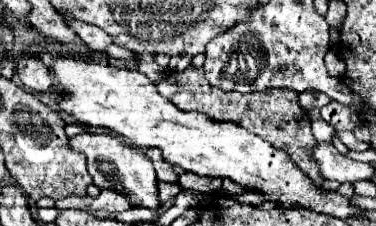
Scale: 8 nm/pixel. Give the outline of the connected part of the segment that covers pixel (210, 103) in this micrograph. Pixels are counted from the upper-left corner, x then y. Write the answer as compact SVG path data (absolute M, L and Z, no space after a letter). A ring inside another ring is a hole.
M189 66L183 72L173 72L167 70L165 76L159 80L159 92L171 100L179 110L187 112L203 112L211 116L213 120L227 120L233 122L241 128L255 128L255 130L265 130L265 138L283 138L283 150L291 156L291 160L315 182L321 184L323 178L319 174L319 168L315 160L311 158L311 148L315 148L315 138L311 134L311 120L307 118L305 110L299 106L299 94L283 88L269 88L263 92L251 92L251 94L241 94L241 92L225 92L221 88L209 86L203 68L193 68Z

